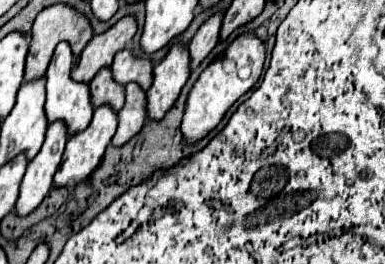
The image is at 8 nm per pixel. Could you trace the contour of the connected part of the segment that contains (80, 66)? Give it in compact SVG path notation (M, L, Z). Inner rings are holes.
M123 17L109 31L95 35L83 53L77 57L75 67L71 69L71 79L77 83L89 83L99 69L109 67L115 53L119 53L135 35L137 23L133 17Z

